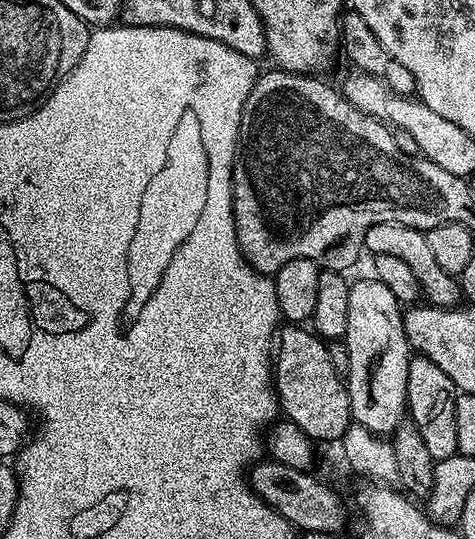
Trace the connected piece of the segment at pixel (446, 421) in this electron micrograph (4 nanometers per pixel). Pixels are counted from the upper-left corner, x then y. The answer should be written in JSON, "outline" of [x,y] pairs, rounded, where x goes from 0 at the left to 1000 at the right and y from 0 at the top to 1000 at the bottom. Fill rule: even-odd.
{"outline":[[[878,657],[859,673],[855,692],[855,737],[859,738],[857,768],[872,788],[880,788],[880,803],[888,809],[897,835],[914,853],[937,852],[964,839],[964,788],[960,787],[960,716],[914,670],[895,659]]]}

